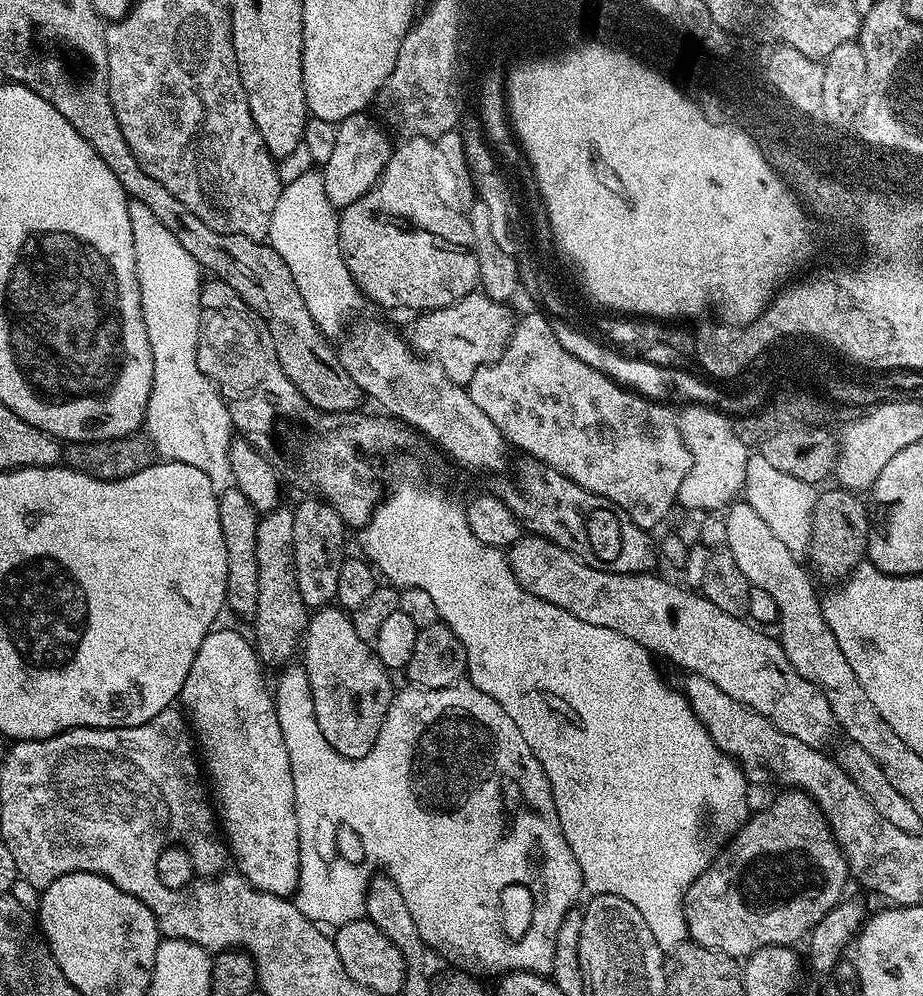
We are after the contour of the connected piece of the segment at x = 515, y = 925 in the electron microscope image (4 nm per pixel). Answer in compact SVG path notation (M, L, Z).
M296 662L280 672L274 684L274 699L278 726L282 726L282 738L286 742L286 754L290 754L290 774L294 774L294 802L298 818L298 846L300 847L300 881L294 893L294 902L306 918L321 926L339 926L358 920L364 916L364 903L368 893L368 882L377 871L376 864L381 864L383 875L388 876L398 890L402 890L402 898L406 898L406 906L410 906L410 918L418 925L418 934L422 934L425 945L429 949L437 948L440 952L449 952L452 956L461 956L480 968L495 974L510 972L551 973L554 962L554 938L558 938L558 926L562 926L562 918L577 903L580 892L584 888L584 879L580 873L574 852L562 834L562 826L558 822L558 810L554 806L554 794L550 790L550 782L546 778L546 770L542 770L542 762L534 758L534 750L526 746L526 738L522 738L522 730L514 726L514 718L494 702L482 690L478 690L471 682L459 682L444 689L426 689L405 686L392 697L392 705L386 710L386 718L382 722L382 730L378 730L378 738L370 750L357 760L347 760L339 756L322 738L322 730L318 730L318 718L314 714L314 698L310 690L310 678L306 674L303 663Z

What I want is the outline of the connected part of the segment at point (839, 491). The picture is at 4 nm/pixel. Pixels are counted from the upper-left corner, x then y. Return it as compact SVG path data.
M832 486L829 492L821 491L812 511L812 543L810 557L816 567L815 575L824 580L843 582L865 559L868 550L868 529L870 527L870 508L855 492Z

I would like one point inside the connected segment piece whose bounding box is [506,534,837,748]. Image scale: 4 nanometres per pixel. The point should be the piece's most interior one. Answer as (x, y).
(667, 620)

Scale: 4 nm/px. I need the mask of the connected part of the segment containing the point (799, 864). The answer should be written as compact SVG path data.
M784 790L779 794L781 796L769 806L768 812L760 812L757 816L752 814L745 819L735 835L725 843L729 844L721 850L720 857L713 864L711 861L697 880L694 880L688 887L688 892L684 896L684 921L688 927L688 940L691 943L701 944L703 948L709 948L733 958L747 958L753 952L757 952L759 948L766 946L778 946L779 944L792 946L797 943L795 940L803 941L811 933L812 927L818 922L822 922L822 918L826 918L828 911L835 904L840 903L845 895L844 887L850 884L848 863L844 861L844 853L836 843L832 829L828 827L828 819L820 813L820 807L806 793L799 790Z

